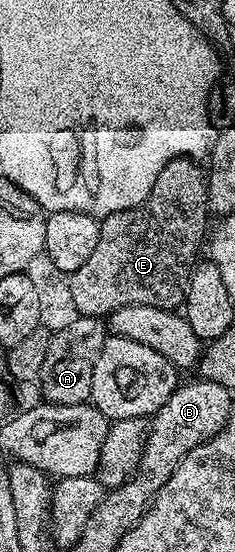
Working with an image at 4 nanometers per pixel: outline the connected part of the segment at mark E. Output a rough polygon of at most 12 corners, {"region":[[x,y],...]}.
{"region":[[179,156],[137,208],[100,220],[70,276],[80,316],[176,310],[210,228]]}

